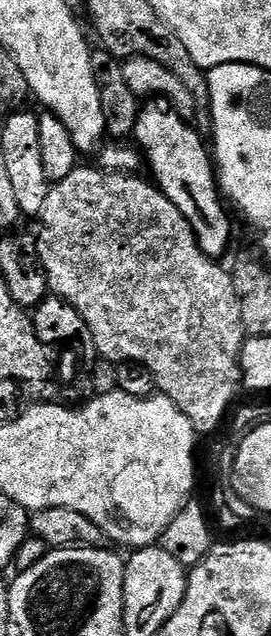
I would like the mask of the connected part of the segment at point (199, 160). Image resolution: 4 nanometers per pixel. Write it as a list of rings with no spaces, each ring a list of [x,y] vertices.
[[[163,96],[149,97],[141,105],[134,142],[146,155],[146,166],[152,169],[153,175],[151,174],[151,177],[154,179],[155,185],[160,187],[160,191],[179,208],[182,216],[186,216],[186,220],[194,228],[202,252],[206,252],[208,258],[220,260],[223,259],[223,254],[227,252],[228,241],[232,238],[232,222],[228,219],[227,212],[224,211],[226,202],[220,193],[218,174],[214,169],[214,158],[209,147],[208,150],[204,147],[199,132],[172,106],[175,105]]]

